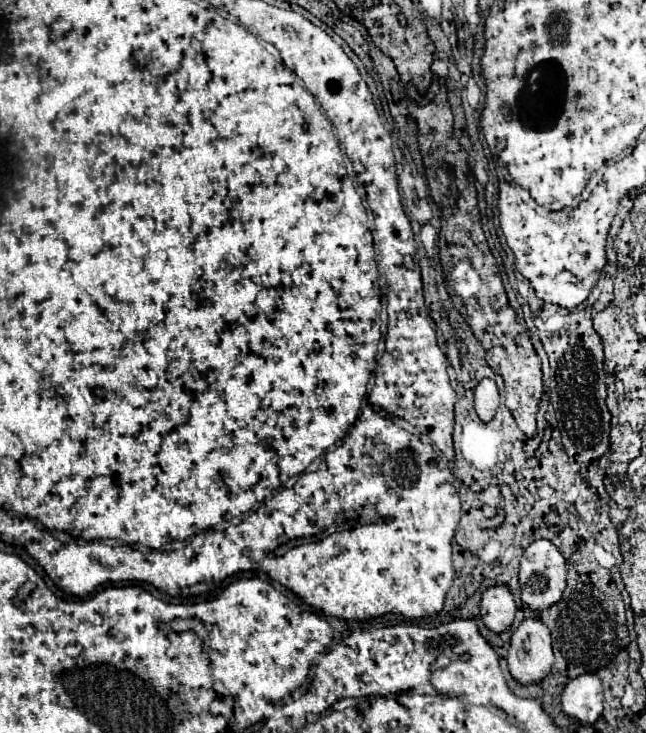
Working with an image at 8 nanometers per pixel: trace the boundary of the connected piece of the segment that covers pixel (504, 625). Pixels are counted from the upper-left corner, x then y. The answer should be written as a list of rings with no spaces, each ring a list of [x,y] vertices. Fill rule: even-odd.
[[[493,585],[483,593],[481,619],[487,629],[501,633],[511,627],[515,617],[515,601],[507,585]]]

